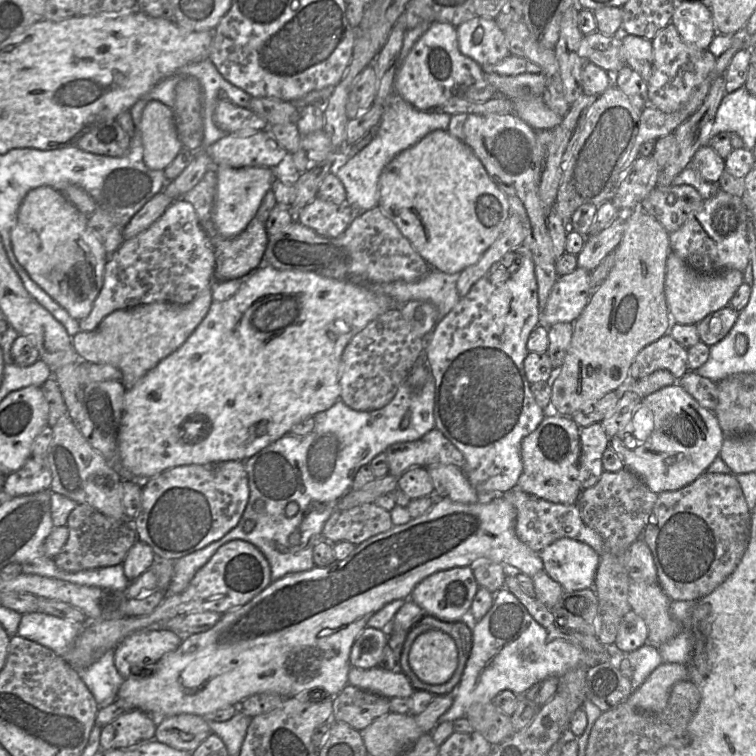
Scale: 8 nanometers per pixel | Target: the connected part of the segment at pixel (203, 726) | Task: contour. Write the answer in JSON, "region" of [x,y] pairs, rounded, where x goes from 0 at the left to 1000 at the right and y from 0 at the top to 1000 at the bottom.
{"region":[[[237,944],[209,950],[205,978],[230,991],[253,996],[279,970],[275,950]]]}

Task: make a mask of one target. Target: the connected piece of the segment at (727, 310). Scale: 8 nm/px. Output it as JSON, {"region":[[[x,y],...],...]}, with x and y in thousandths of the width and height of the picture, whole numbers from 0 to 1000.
{"region":[[[966,403],[938,415],[921,429],[926,450],[937,458],[946,456],[964,440],[976,417]]]}

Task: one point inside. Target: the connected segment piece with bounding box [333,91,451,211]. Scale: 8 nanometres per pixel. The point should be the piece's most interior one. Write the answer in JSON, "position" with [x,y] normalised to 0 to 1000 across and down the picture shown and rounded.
{"position":[530,167]}

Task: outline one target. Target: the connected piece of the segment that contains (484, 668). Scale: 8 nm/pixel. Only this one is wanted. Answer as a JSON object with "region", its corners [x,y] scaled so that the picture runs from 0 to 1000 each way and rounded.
{"region":[[[668,778],[653,786],[652,800],[643,813],[623,824],[624,856],[612,893],[601,914],[598,934],[579,951],[578,958],[615,948],[623,933],[649,929],[667,913],[689,921],[726,894],[743,896],[762,882],[782,884],[798,877],[790,868],[731,843],[705,819],[685,791]]]}

